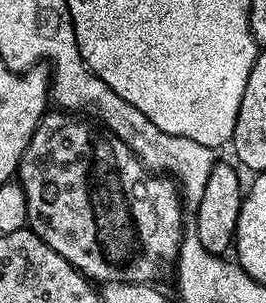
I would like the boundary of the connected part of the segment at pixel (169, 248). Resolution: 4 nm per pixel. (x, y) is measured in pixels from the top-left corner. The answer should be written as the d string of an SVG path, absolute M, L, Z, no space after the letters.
M58 108L51 109L43 114L36 132L32 132L32 140L28 140L28 148L24 152L16 171L17 181L26 197L26 225L32 233L40 236L40 240L44 240L44 244L48 244L48 248L52 248L52 252L60 252L60 256L64 256L64 260L68 260L68 264L72 264L81 274L86 275L87 279L93 280L95 283L157 283L157 278L166 270L166 262L173 263L177 259L178 250L181 248L184 233L184 225L182 226L184 203L179 187L176 185L175 179L146 170L144 164L130 150L130 146L124 144L121 138L115 138L113 134L103 132L101 129L98 129L99 131L93 130L88 123L81 122L78 118L81 117L70 112L63 112Z

